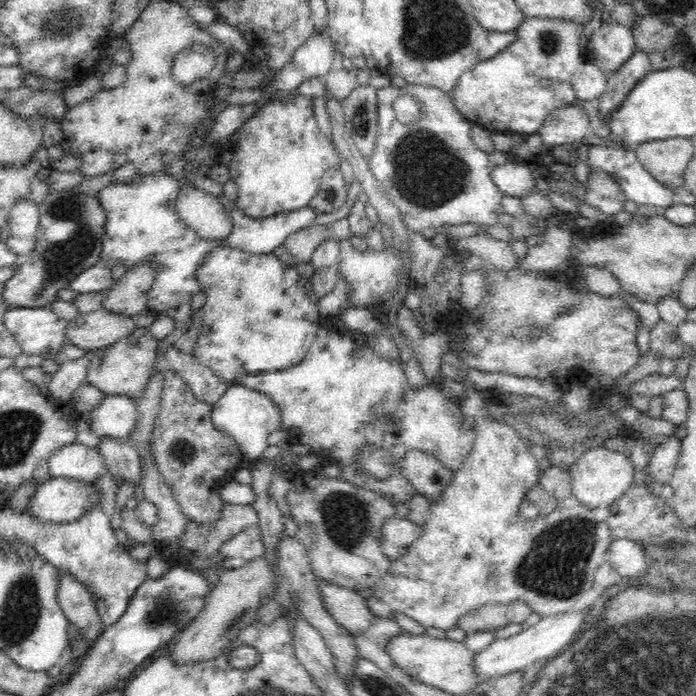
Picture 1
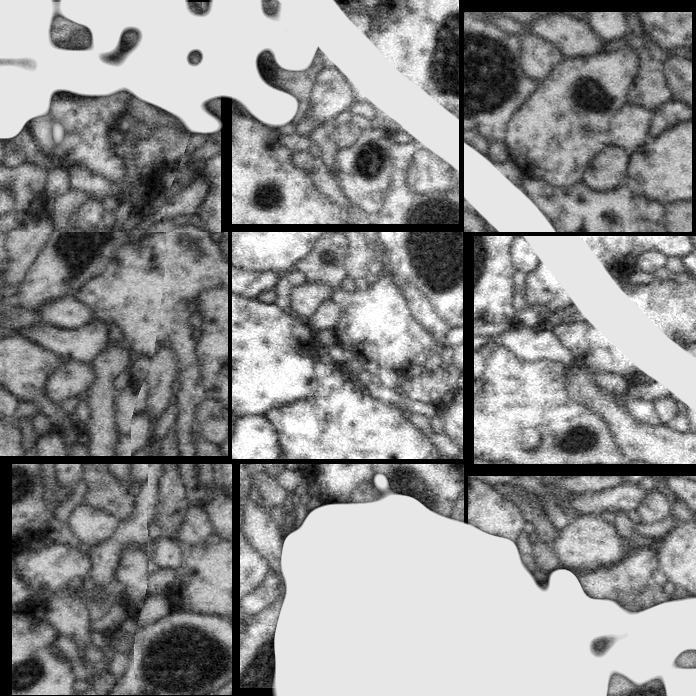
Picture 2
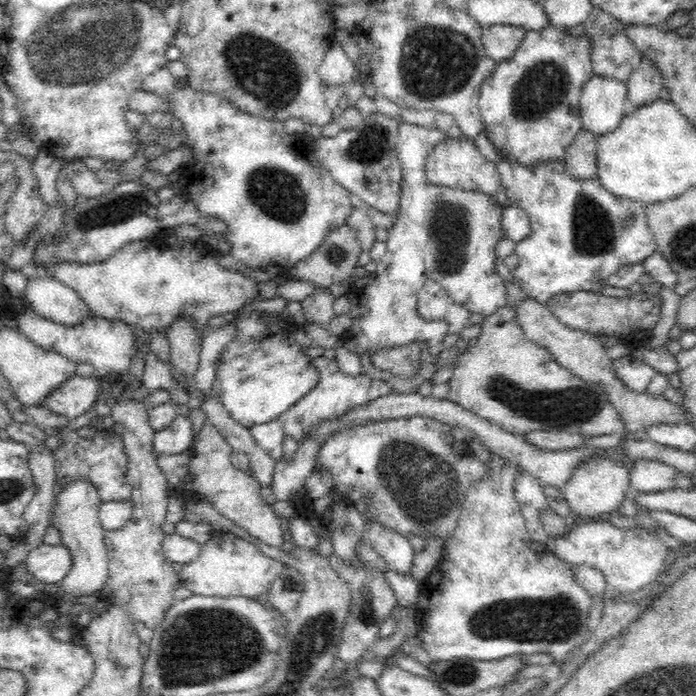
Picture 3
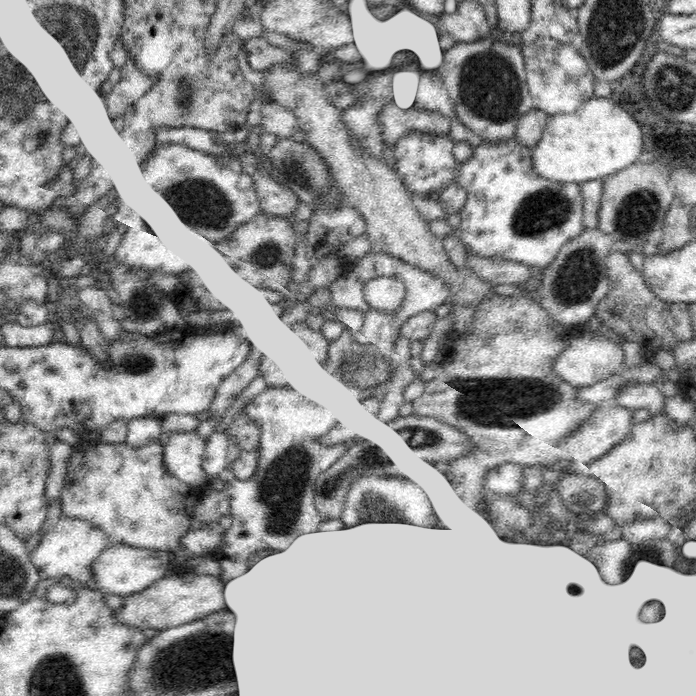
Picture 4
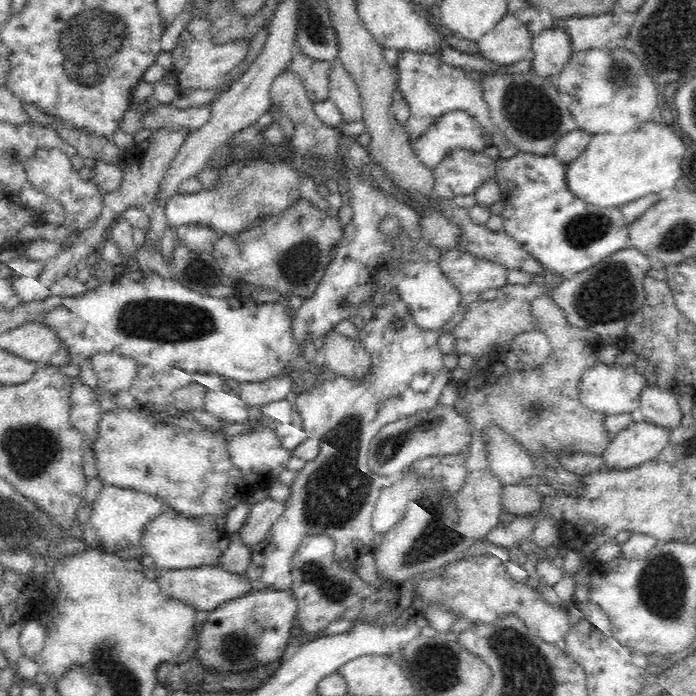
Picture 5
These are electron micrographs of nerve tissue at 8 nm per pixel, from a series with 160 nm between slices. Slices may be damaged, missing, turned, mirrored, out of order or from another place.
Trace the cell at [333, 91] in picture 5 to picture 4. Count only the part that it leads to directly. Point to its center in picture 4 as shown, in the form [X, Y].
[277, 120]

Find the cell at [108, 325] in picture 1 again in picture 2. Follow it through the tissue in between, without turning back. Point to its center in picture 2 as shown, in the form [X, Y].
[73, 378]

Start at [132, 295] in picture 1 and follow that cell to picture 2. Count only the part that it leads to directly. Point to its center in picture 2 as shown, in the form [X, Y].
[104, 435]

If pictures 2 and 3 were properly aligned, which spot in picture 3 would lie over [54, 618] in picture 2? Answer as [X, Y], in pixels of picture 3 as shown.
[73, 597]

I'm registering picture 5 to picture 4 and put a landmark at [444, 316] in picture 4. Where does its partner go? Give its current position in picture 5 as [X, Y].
[494, 311]

